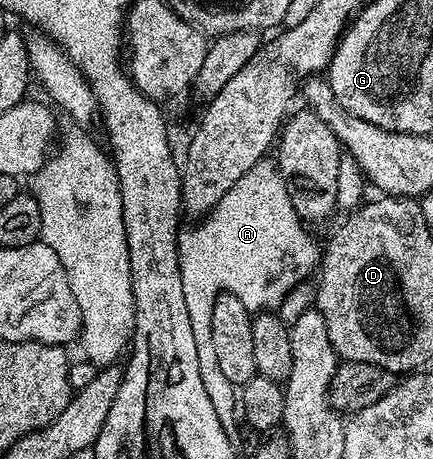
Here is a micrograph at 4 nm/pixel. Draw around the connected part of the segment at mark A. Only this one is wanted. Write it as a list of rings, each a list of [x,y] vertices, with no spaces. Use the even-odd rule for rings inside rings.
[[[264,158],[254,164],[251,169],[243,174],[232,185],[225,196],[223,196],[223,200],[219,202],[215,206],[213,210],[209,212],[203,219],[200,219],[197,223],[193,224],[193,227],[187,228],[184,227],[178,231],[177,236],[177,255],[179,256],[180,262],[180,275],[182,277],[183,283],[183,296],[186,297],[187,303],[187,312],[190,313],[191,317],[191,328],[195,337],[195,346],[199,350],[199,366],[200,366],[200,376],[203,379],[203,388],[206,389],[208,396],[211,399],[211,404],[215,407],[215,412],[218,413],[219,422],[223,426],[223,430],[227,432],[227,436],[229,439],[236,441],[238,439],[237,435],[237,422],[239,426],[239,398],[237,395],[237,388],[231,384],[231,382],[227,379],[227,376],[224,375],[222,371],[219,370],[218,361],[215,360],[215,352],[213,350],[213,346],[211,344],[210,338],[210,328],[211,328],[211,315],[214,312],[215,300],[221,294],[233,294],[237,295],[240,301],[243,302],[245,306],[248,307],[250,313],[258,314],[265,312],[273,312],[276,311],[282,302],[284,301],[287,293],[291,292],[295,286],[300,284],[301,282],[308,281],[313,273],[318,269],[320,263],[320,255],[321,250],[319,244],[317,246],[316,242],[313,240],[312,236],[309,234],[308,230],[310,230],[298,216],[298,213],[295,212],[294,205],[291,204],[291,198],[287,195],[287,188],[285,181],[283,180],[280,171],[277,169],[276,163],[271,161],[270,159]]]

